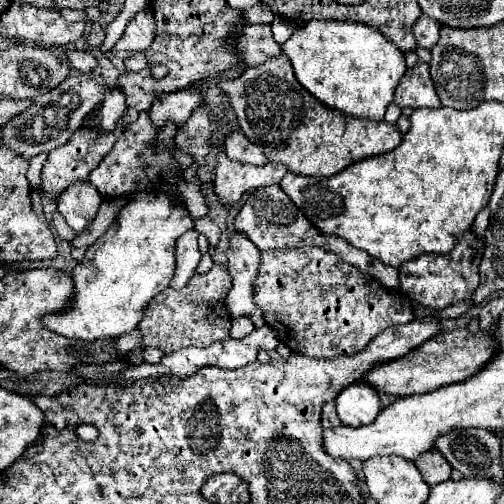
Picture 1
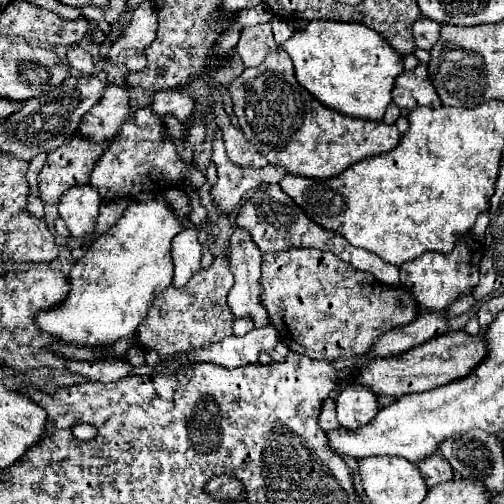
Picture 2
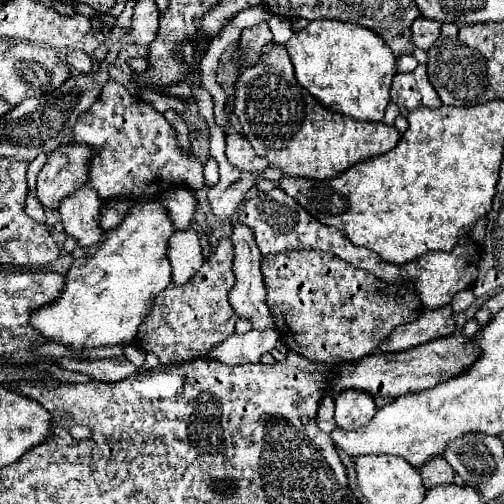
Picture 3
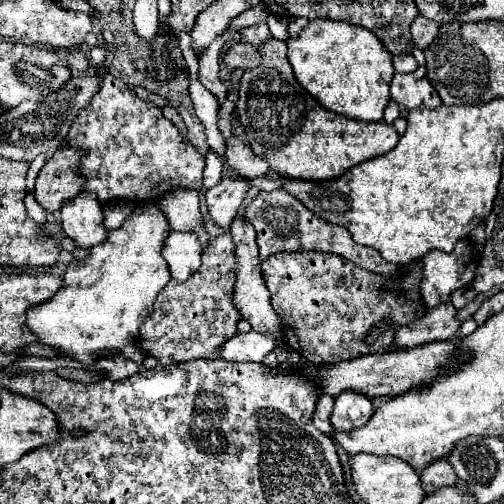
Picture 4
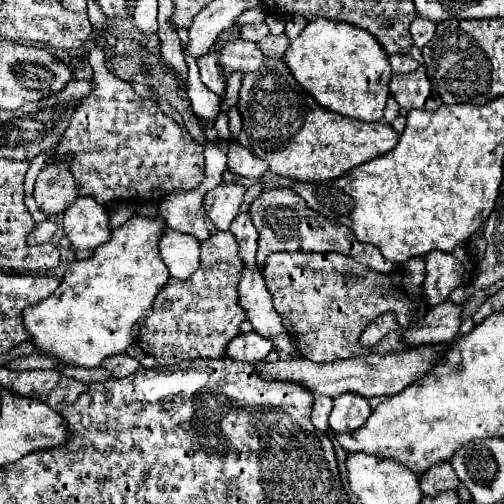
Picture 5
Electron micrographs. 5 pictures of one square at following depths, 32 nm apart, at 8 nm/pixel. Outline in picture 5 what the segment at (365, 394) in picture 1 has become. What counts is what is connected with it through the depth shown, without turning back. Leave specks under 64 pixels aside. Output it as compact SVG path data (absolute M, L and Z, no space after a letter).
M342 394L334 400L330 414L330 428L334 432L354 432L360 428L372 414L370 402L358 394Z

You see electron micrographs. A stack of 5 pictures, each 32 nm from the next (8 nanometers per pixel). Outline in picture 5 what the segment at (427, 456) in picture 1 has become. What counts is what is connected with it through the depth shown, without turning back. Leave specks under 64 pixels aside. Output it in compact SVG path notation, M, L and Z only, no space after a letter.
M442 462L442 464L428 468L428 472L424 472L420 478L420 486L422 486L424 496L436 496L444 490L456 490L458 484L460 484L460 480L454 474L450 462Z

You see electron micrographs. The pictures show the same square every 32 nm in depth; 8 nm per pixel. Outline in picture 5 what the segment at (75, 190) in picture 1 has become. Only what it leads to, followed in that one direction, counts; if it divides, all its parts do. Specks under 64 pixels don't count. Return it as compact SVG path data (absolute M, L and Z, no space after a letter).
M78 196L62 212L62 222L74 250L94 250L112 236L108 214L92 196Z

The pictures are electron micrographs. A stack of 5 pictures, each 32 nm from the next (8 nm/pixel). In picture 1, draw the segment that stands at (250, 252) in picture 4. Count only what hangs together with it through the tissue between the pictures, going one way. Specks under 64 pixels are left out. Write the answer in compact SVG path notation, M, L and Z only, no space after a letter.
M238 232L232 234L228 246L228 272L232 276L232 288L224 300L232 318L246 316L256 328L264 324L260 308L252 304L252 280L256 278L256 268L260 266L260 250Z

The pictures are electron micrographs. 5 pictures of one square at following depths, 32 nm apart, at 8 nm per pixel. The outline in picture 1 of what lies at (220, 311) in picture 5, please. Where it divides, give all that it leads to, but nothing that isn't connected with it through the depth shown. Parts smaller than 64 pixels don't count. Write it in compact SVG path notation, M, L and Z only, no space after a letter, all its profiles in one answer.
M212 266L204 276L194 276L182 290L166 288L156 294L144 308L144 318L140 320L140 330L144 346L158 346L166 354L176 348L196 346L206 348L212 342L224 340L230 334L230 316L224 308L224 296L232 286L232 278L222 266Z

